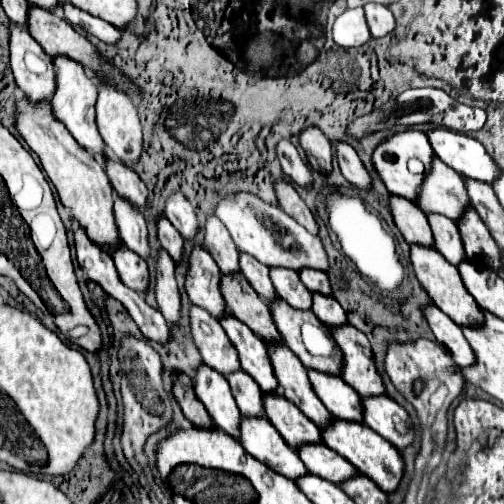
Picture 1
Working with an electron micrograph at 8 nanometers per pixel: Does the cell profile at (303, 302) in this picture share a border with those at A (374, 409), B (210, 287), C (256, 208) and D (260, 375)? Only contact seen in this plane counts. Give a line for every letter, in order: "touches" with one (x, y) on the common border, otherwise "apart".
A: apart
B: apart
C: touches (283, 266)
D: apart

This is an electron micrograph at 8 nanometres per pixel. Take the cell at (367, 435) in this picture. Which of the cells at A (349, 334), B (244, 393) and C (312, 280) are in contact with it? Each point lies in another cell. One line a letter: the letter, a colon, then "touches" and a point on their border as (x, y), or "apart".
A: apart
B: apart
C: apart

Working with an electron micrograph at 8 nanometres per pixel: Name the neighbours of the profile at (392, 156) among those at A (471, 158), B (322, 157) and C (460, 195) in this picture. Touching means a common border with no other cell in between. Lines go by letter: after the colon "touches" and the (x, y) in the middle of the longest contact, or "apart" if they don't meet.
A: touches (429, 143)
B: apart
C: touches (422, 177)

